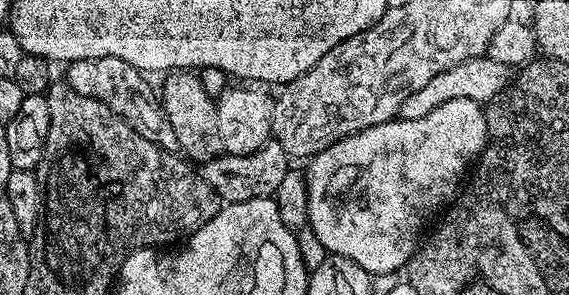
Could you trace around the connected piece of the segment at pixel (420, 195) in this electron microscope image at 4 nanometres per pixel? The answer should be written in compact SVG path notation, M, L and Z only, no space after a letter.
M457 98L435 106L423 118L394 118L327 146L327 150L315 153L308 161L309 168L304 169L307 214L315 238L323 242L326 253L355 262L370 277L400 273L418 251L425 223L458 195L457 183L466 179L488 139L485 108L473 99Z

